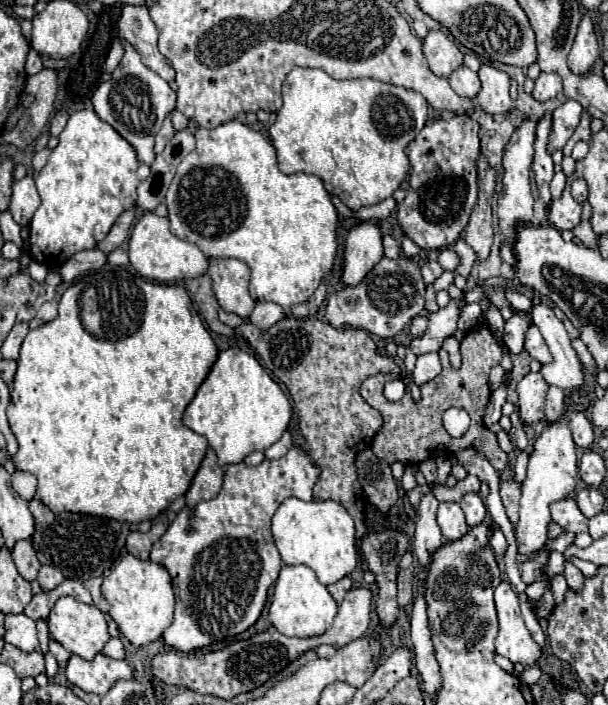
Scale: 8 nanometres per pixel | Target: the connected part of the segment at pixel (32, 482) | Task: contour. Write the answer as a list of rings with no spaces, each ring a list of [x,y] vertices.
[[[16,471],[16,473],[12,475],[12,487],[14,487],[14,491],[16,491],[22,499],[26,499],[26,501],[32,501],[32,499],[36,497],[36,479],[34,479],[34,475],[30,475],[30,473]]]

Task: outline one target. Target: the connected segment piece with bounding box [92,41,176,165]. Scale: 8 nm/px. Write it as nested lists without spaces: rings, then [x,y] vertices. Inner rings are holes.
[[[122,41],[126,53],[112,73],[112,79],[104,83],[104,89],[96,89],[92,95],[92,107],[96,115],[110,123],[136,151],[136,157],[144,165],[154,163],[154,137],[156,131],[162,127],[164,117],[174,111],[176,105],[176,93],[170,89],[170,85],[158,77],[154,71],[150,71],[142,61],[140,55],[134,51],[132,45]]]

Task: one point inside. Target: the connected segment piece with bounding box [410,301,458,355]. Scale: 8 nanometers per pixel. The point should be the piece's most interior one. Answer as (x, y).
(442, 324)

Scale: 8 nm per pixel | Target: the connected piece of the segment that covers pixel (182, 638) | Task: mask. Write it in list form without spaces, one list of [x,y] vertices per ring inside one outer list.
[[[292,445],[284,457],[264,459],[256,467],[228,465],[222,491],[214,499],[192,507],[196,519],[190,519],[188,507],[176,515],[150,553],[150,561],[166,567],[176,591],[174,623],[162,635],[170,649],[182,653],[202,649],[238,635],[258,621],[268,589],[282,569],[270,531],[272,515],[288,497],[312,501],[312,487],[318,477],[320,467],[314,459],[298,445]]]

